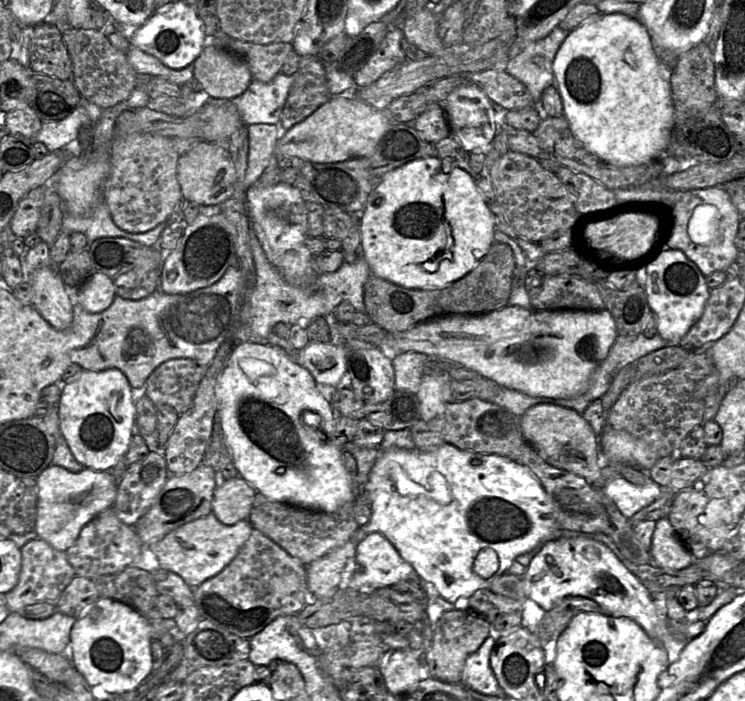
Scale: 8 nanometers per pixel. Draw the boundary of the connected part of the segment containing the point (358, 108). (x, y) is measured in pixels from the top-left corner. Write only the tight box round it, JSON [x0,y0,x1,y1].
[273,94,391,163]

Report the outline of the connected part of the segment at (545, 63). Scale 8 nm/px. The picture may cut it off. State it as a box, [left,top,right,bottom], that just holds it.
[503,27,567,107]

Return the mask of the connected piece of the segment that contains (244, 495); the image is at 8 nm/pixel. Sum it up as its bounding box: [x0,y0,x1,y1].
[212,476,257,525]

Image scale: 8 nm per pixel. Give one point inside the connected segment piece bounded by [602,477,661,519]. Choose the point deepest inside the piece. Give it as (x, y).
(629, 498)

